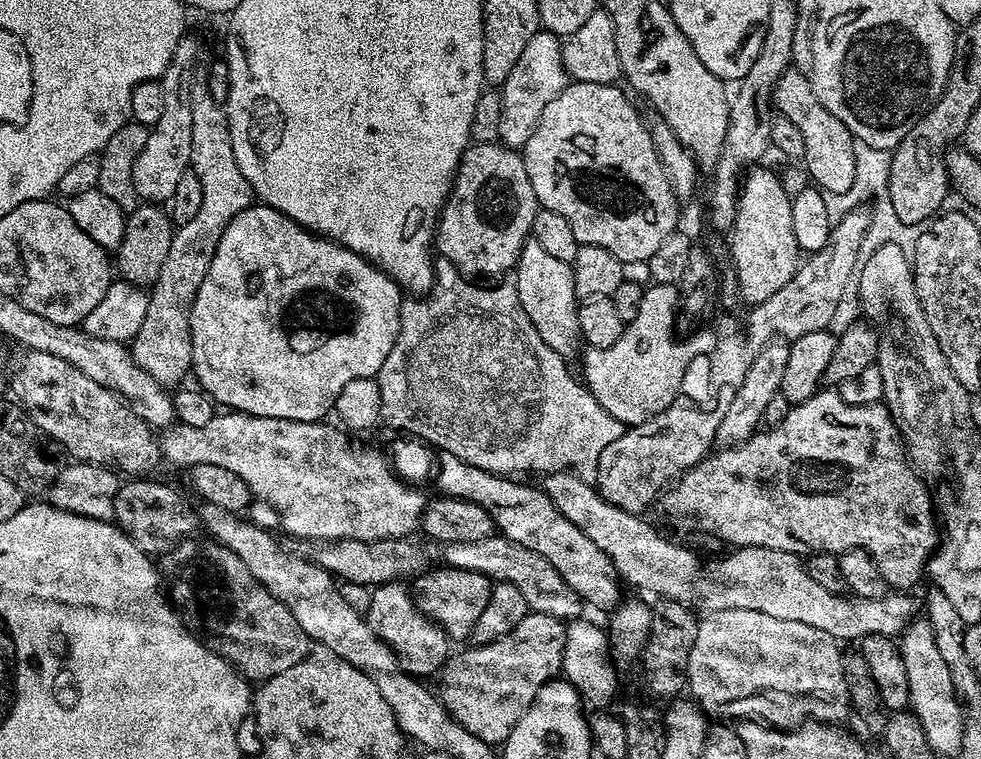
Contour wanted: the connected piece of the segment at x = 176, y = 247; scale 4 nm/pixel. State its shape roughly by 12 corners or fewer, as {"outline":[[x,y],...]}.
{"outline":[[193,71],[190,168],[202,207],[172,233],[132,360],[172,390],[189,375],[188,319],[214,250],[252,188],[227,111]]}

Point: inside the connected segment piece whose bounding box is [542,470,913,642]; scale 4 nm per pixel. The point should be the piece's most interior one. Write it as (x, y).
(777, 582)

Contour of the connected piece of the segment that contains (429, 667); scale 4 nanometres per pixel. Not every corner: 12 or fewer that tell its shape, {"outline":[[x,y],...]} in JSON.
{"outline":[[409,585],[371,589],[366,619],[413,678],[435,677],[450,637]]}

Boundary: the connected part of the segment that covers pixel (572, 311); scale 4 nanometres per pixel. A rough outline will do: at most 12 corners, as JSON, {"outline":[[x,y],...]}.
{"outline":[[528,239],[518,302],[554,354],[581,347],[572,265]]}

